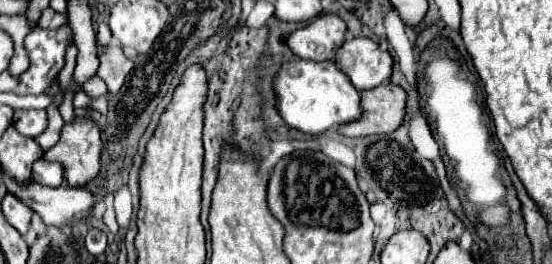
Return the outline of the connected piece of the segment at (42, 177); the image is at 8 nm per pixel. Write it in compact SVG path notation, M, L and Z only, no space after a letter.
M40 158L34 168L34 182L42 184L42 186L62 186L64 184L64 168L60 162L50 162L46 158Z

